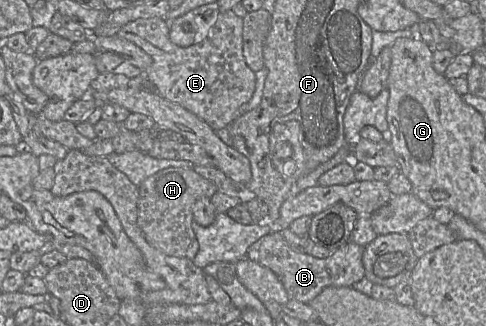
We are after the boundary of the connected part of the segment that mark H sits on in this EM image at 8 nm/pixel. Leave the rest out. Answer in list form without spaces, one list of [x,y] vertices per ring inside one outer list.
[[[166,168],[148,177],[138,191],[137,223],[147,242],[166,255],[193,260],[199,250],[192,228],[193,205],[199,198],[211,199],[216,185],[192,168]]]

